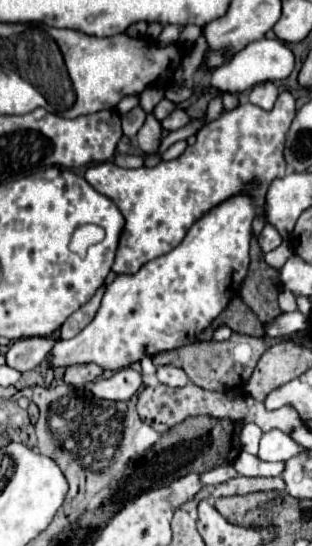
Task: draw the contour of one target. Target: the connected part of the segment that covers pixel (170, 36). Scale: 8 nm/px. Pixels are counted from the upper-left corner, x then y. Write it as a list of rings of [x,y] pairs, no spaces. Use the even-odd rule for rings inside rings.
[[[166,25],[164,31],[162,31],[160,37],[158,37],[158,43],[160,43],[160,45],[176,43],[176,41],[178,41],[178,35],[180,35],[180,27],[178,27],[178,25]]]

